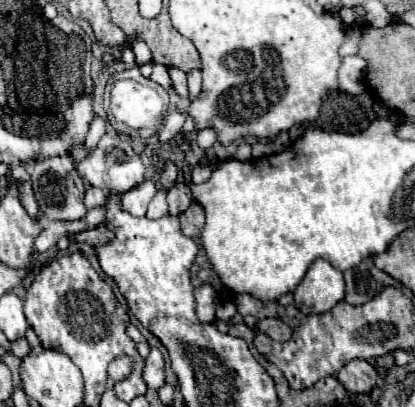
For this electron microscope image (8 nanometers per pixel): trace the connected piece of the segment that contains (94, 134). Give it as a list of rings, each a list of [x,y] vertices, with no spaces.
[[[94,116],[94,120],[90,122],[90,130],[88,130],[88,136],[86,136],[86,146],[88,150],[94,150],[98,140],[106,134],[106,120],[102,116]]]

